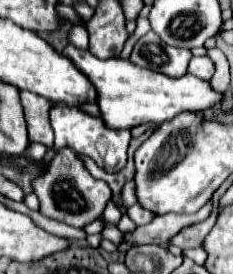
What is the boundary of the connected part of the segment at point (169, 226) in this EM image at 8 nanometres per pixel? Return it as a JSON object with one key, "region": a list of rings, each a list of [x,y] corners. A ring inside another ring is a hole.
{"region":[[[207,202],[199,212],[195,214],[165,214],[165,216],[155,216],[153,222],[147,226],[137,226],[133,232],[123,234],[125,244],[165,244],[173,234],[177,234],[183,226],[191,226],[195,222],[201,222],[209,216],[211,212],[211,202]]]}

